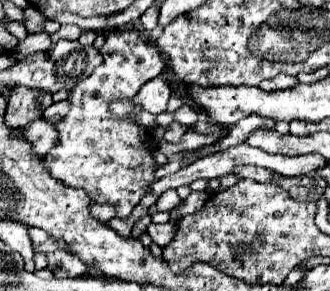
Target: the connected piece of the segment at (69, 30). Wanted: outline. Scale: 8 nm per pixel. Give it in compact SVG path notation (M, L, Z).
M63 25L57 33L51 35L51 41L57 43L57 41L61 41L61 39L77 39L81 33L83 33L83 31L81 31L79 27L75 27L75 25Z

